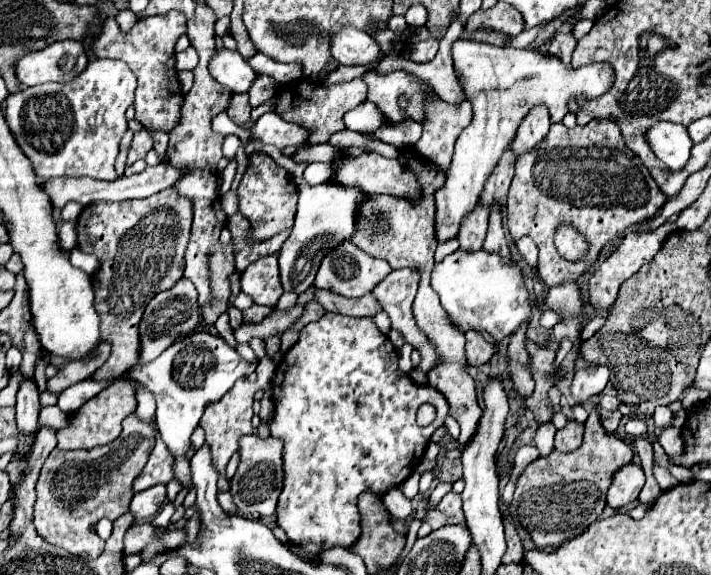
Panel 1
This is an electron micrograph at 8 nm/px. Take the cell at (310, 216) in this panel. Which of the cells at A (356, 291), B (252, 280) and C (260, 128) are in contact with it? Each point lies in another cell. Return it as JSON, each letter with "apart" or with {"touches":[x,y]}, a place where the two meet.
{"A":{"touches":[325,256]},"B":{"touches":[279,273]},"C":{"touches":[267,143]}}

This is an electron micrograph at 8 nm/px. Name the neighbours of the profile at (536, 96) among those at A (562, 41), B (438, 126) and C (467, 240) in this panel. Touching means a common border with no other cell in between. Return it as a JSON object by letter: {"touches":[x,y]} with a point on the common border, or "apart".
{"A":{"touches":[559,59]},"B":{"touches":[460,133]},"C":{"touches":[466,215]}}

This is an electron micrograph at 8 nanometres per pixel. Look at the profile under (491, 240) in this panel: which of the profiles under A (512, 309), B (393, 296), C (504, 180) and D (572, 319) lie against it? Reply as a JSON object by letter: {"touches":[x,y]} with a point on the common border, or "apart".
{"A":{"touches":[495,252]},"B":"apart","C":{"touches":[497,201]},"D":"apart"}

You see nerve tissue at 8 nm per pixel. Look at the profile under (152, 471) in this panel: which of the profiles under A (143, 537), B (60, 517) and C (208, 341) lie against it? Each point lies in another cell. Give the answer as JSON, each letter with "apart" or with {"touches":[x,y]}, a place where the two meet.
{"A":"apart","B":{"touches":[144,465]},"C":{"touches":[168,452]}}

